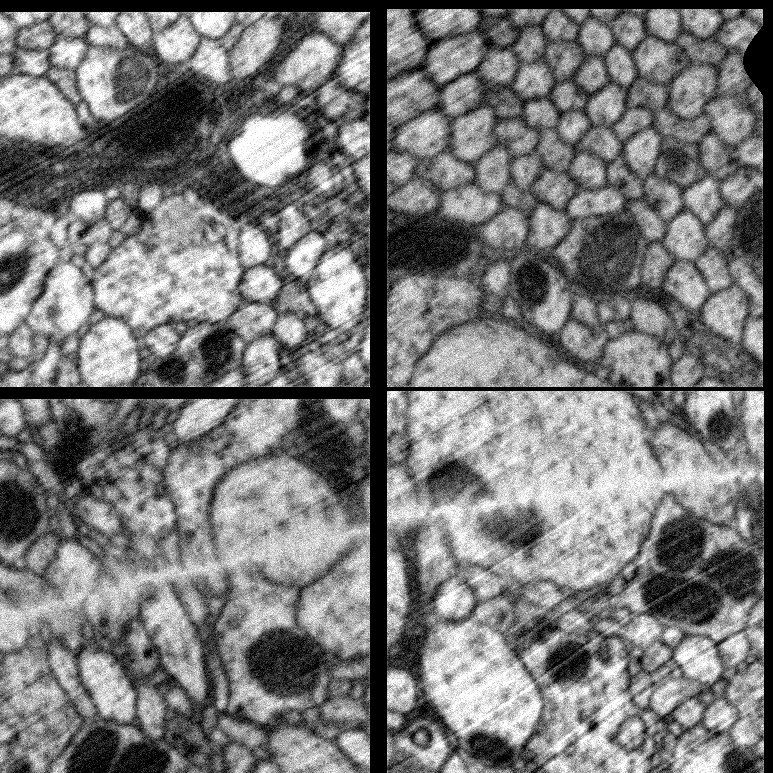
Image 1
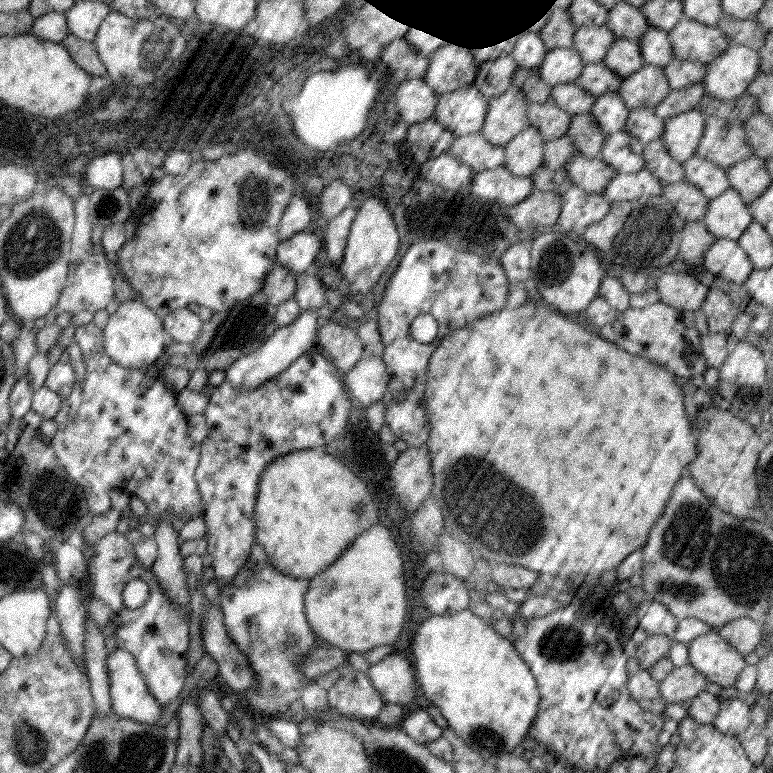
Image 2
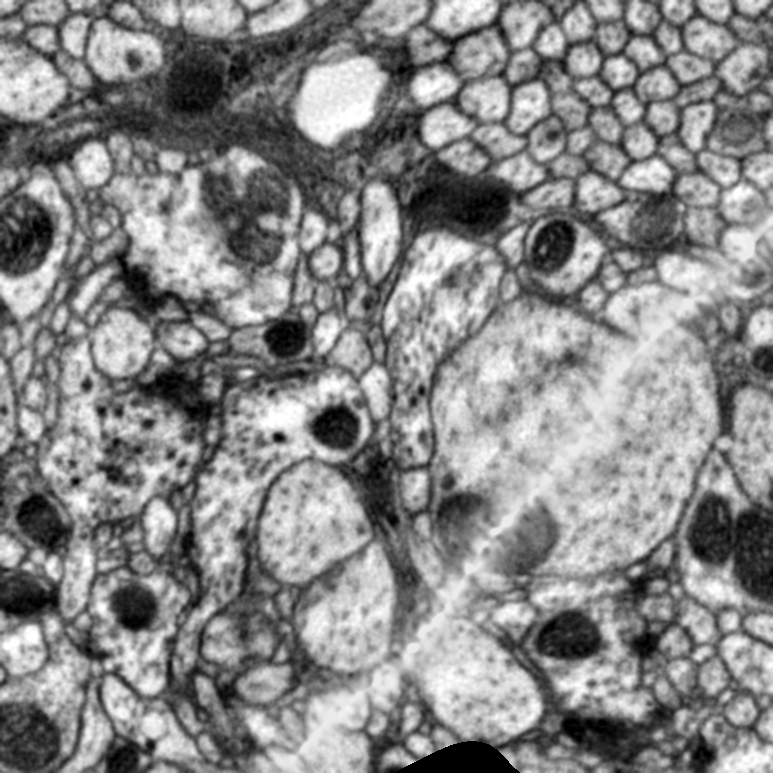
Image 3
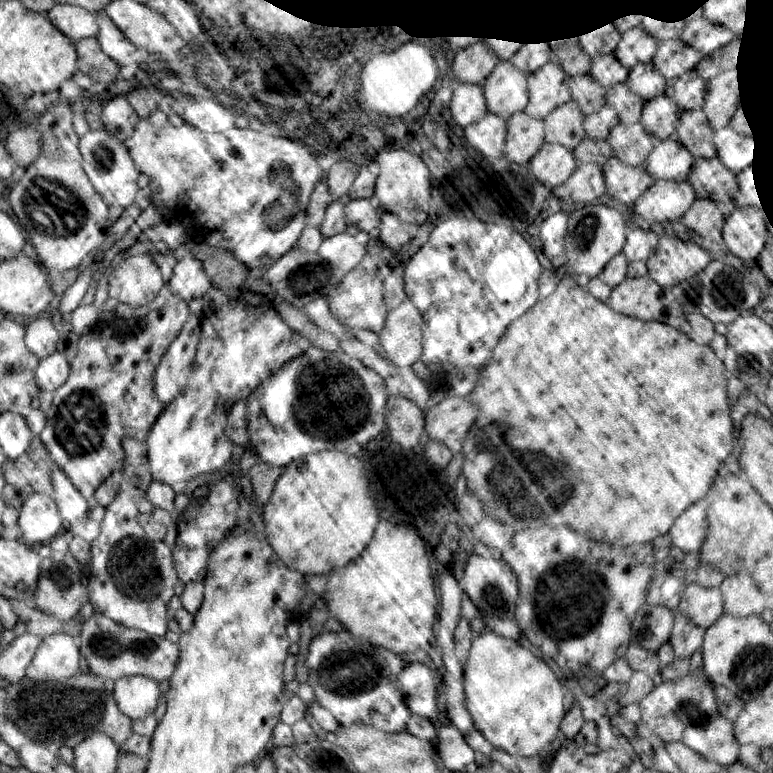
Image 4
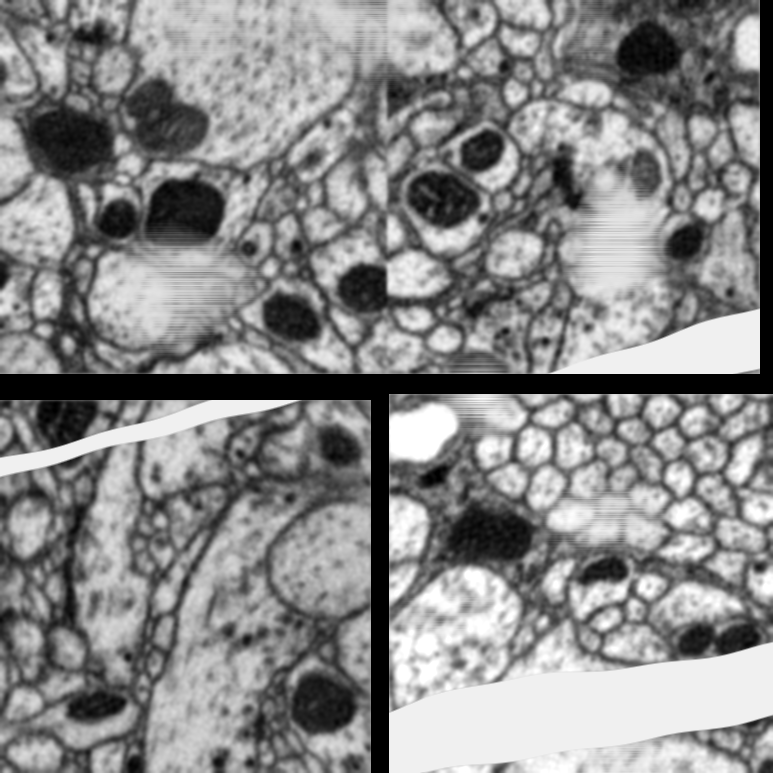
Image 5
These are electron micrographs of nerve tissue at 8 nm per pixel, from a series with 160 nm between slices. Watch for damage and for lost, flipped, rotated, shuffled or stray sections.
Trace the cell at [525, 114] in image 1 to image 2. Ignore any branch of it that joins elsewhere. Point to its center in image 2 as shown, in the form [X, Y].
[571, 98]

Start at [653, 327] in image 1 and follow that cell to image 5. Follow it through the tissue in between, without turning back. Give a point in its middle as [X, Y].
[691, 602]

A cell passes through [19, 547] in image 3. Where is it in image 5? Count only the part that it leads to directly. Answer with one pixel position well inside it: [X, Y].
[27, 523]

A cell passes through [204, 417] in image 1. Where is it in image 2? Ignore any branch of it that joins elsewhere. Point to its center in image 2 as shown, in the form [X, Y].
[284, 347]

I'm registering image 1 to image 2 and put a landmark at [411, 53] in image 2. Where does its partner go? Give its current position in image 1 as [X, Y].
[365, 79]

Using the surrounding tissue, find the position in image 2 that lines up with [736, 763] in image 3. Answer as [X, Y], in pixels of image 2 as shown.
[707, 757]

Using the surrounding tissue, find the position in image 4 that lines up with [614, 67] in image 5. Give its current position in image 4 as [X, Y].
[255, 93]

